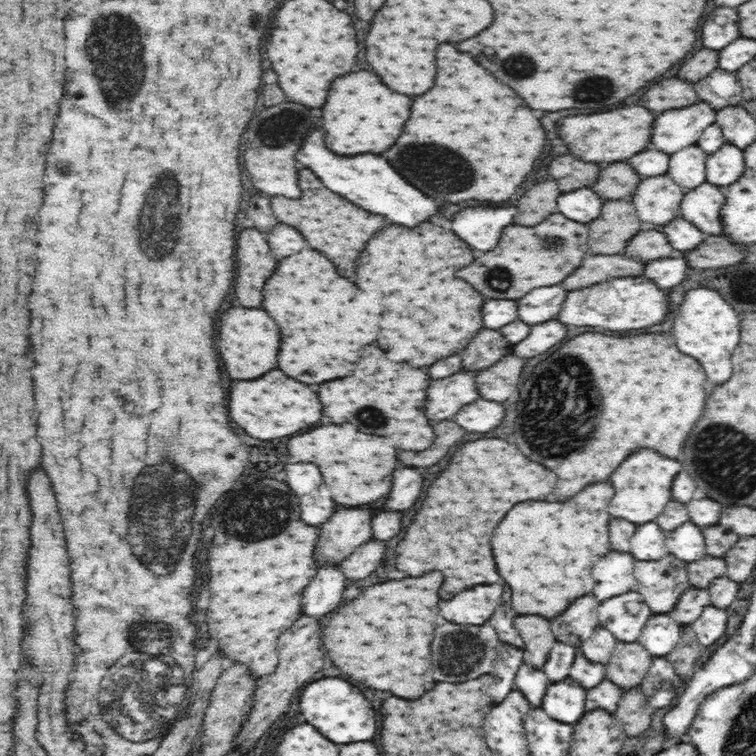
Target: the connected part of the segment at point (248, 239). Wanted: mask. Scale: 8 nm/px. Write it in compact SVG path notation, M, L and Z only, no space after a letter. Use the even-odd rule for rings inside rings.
M242 230L238 244L238 276L234 284L234 304L258 308L262 300L262 286L276 268L266 236L258 230Z

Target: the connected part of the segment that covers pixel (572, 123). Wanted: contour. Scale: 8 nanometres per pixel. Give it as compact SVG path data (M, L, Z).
M628 106L602 114L568 116L558 120L556 128L560 138L576 158L582 158L584 162L609 164L623 161L650 148L651 146L646 144L651 142L652 122L654 122L654 114L650 110L642 106Z

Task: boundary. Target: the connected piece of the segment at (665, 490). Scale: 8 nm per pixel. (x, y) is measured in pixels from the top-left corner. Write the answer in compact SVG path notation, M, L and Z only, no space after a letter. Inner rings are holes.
M648 448L636 450L636 454L630 454L630 458L626 458L626 462L622 462L622 466L618 466L618 470L608 478L616 488L614 500L610 502L610 514L616 518L626 518L635 525L654 521L668 502L672 501L672 480L680 470L682 464L672 458L666 458Z

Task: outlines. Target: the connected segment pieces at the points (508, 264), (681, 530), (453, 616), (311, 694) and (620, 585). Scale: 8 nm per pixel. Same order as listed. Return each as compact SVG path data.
M560 213L550 214L532 228L508 225L494 250L482 254L470 266L458 270L456 274L458 278L470 282L486 298L518 300L538 286L560 284L580 266L584 254L588 254L590 250L588 228L587 224L574 222Z
M688 521L681 524L676 530L665 532L667 549L676 558L687 563L704 558L707 552L701 529L696 524Z
M482 584L456 594L452 600L442 600L440 614L448 622L480 626L494 614L500 600L502 600L502 586Z
M322 678L306 686L300 696L300 712L308 724L316 726L320 734L336 744L364 742L372 740L376 734L376 712L372 710L370 702L358 688L340 678Z
M612 550L606 558L600 558L598 564L592 568L592 578L596 580L594 596L598 600L606 600L614 596L629 593L636 588L637 580L634 576L636 564L634 555Z

